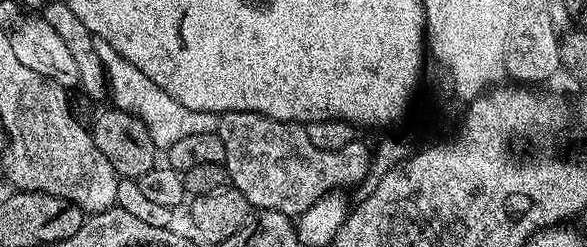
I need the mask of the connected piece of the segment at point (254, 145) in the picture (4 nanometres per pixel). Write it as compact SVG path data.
M225 112L219 117L218 131L222 146L226 146L223 164L229 171L231 187L242 190L256 210L278 210L299 217L327 192L369 179L372 170L373 153L360 138L342 146L342 150L320 150L310 142L307 127L257 112Z

